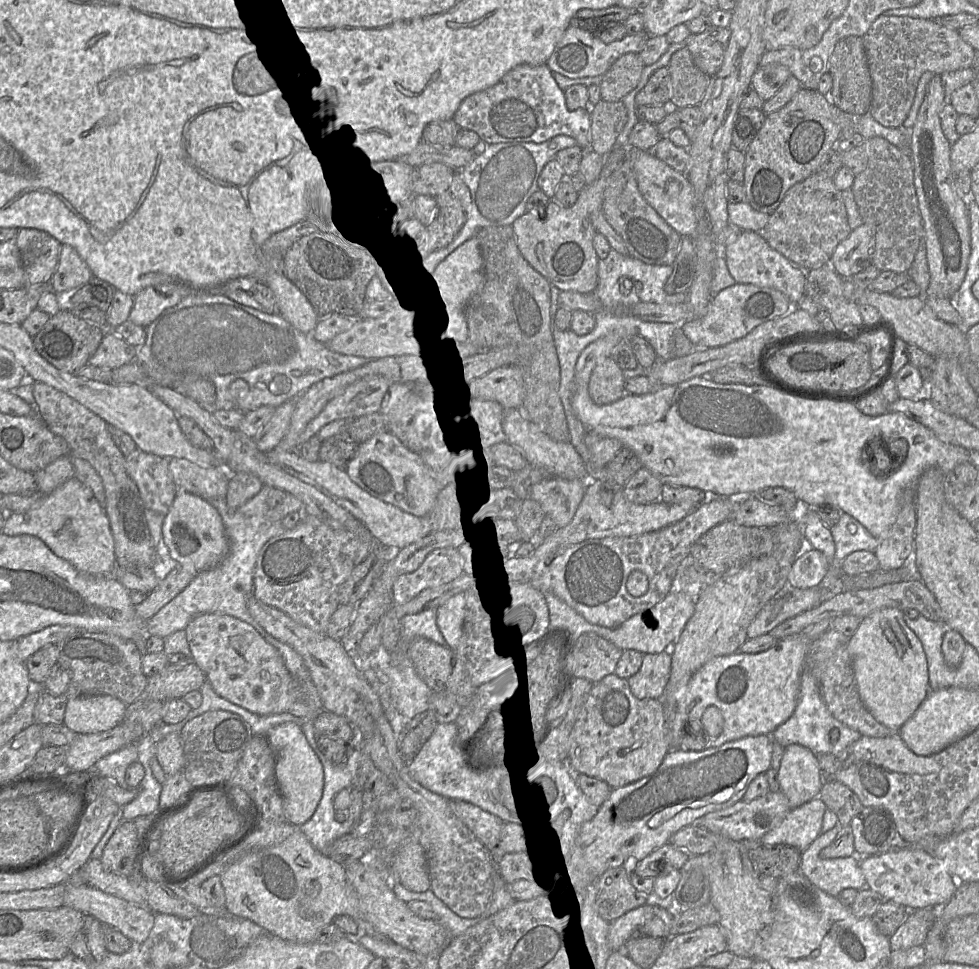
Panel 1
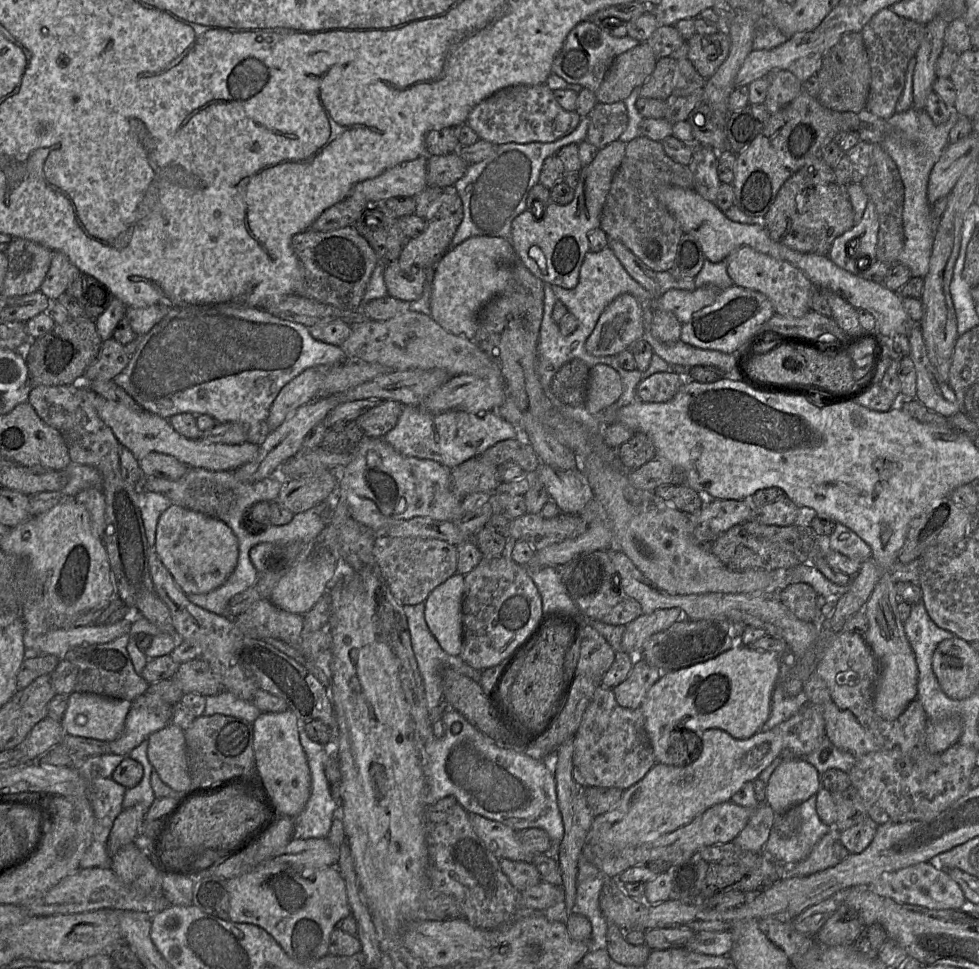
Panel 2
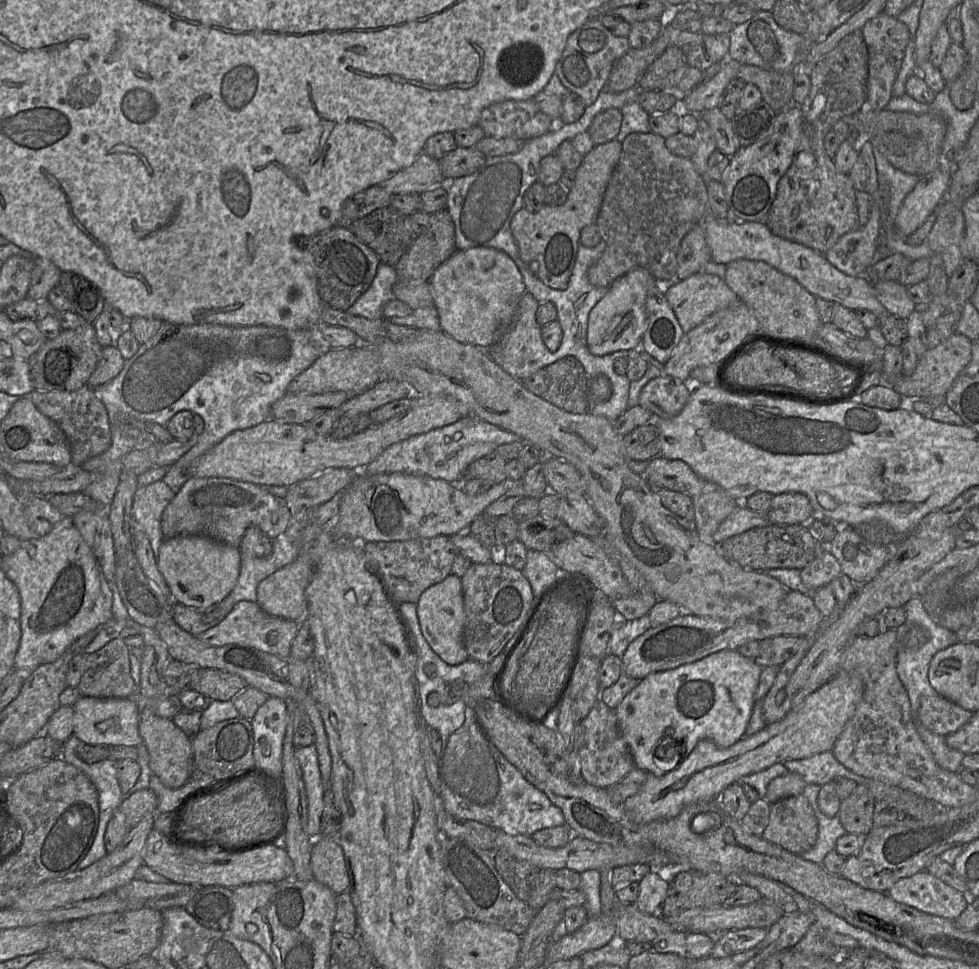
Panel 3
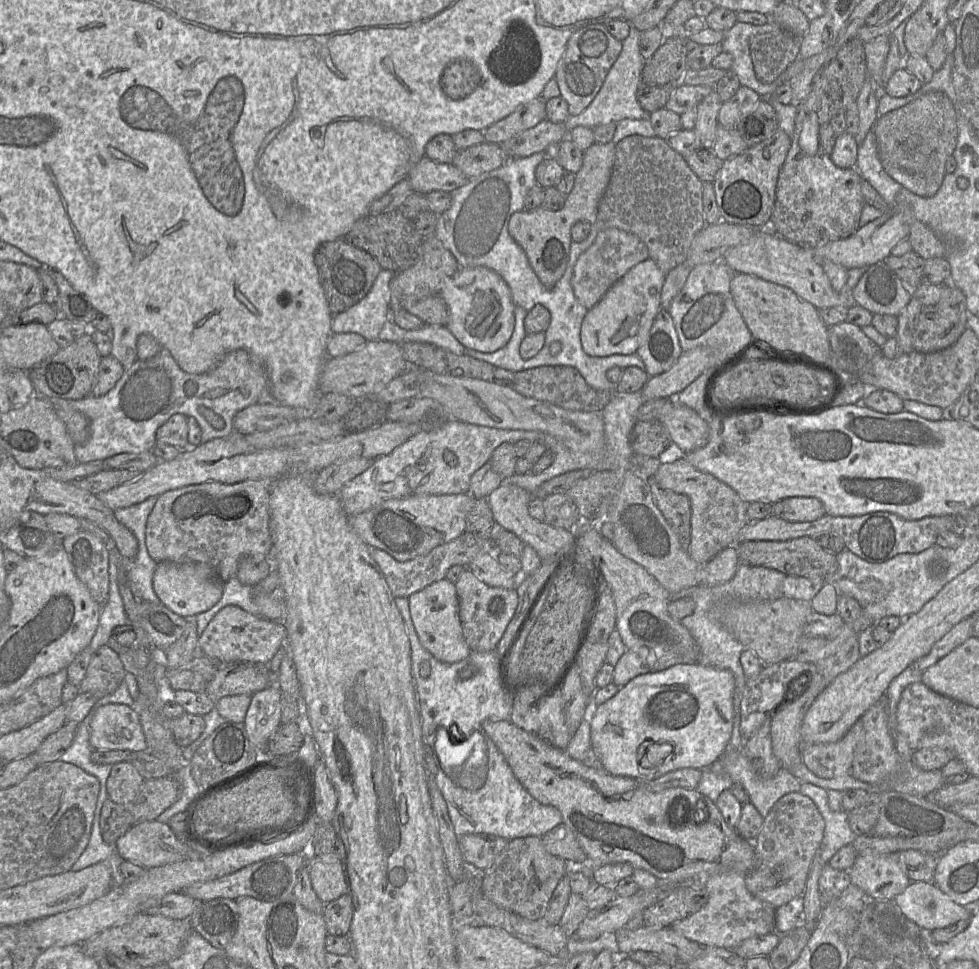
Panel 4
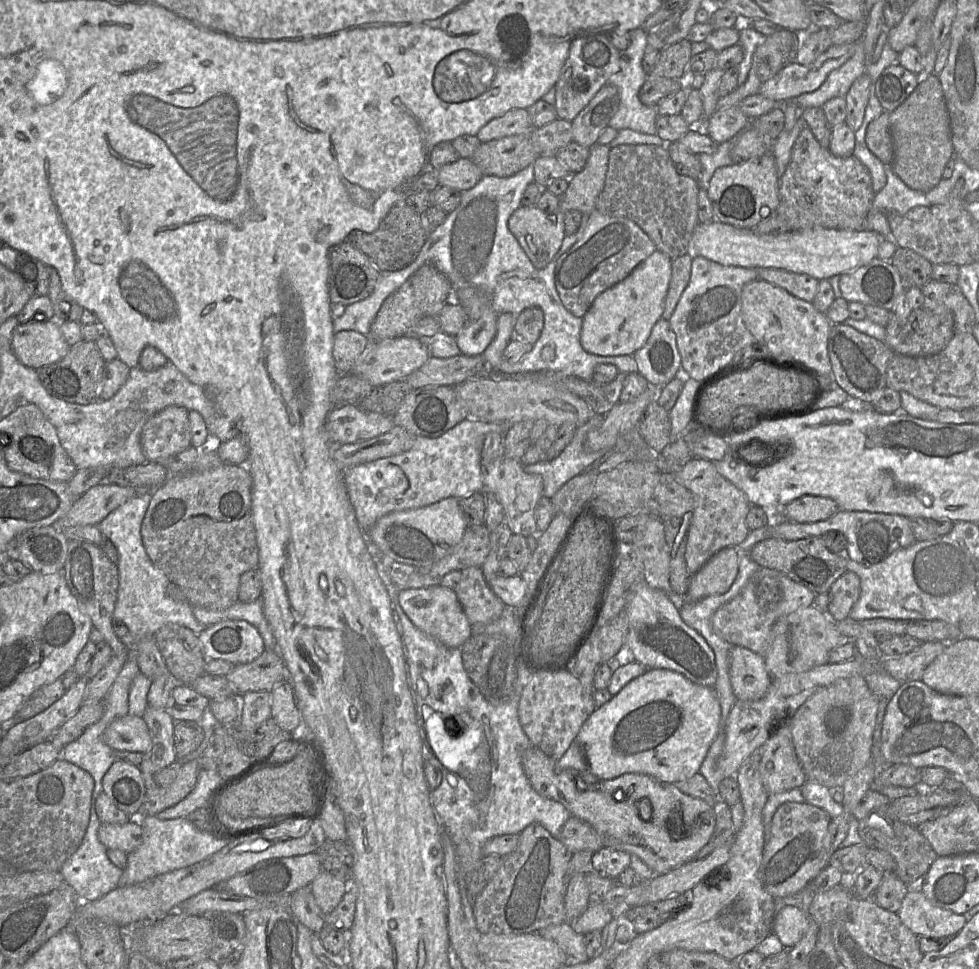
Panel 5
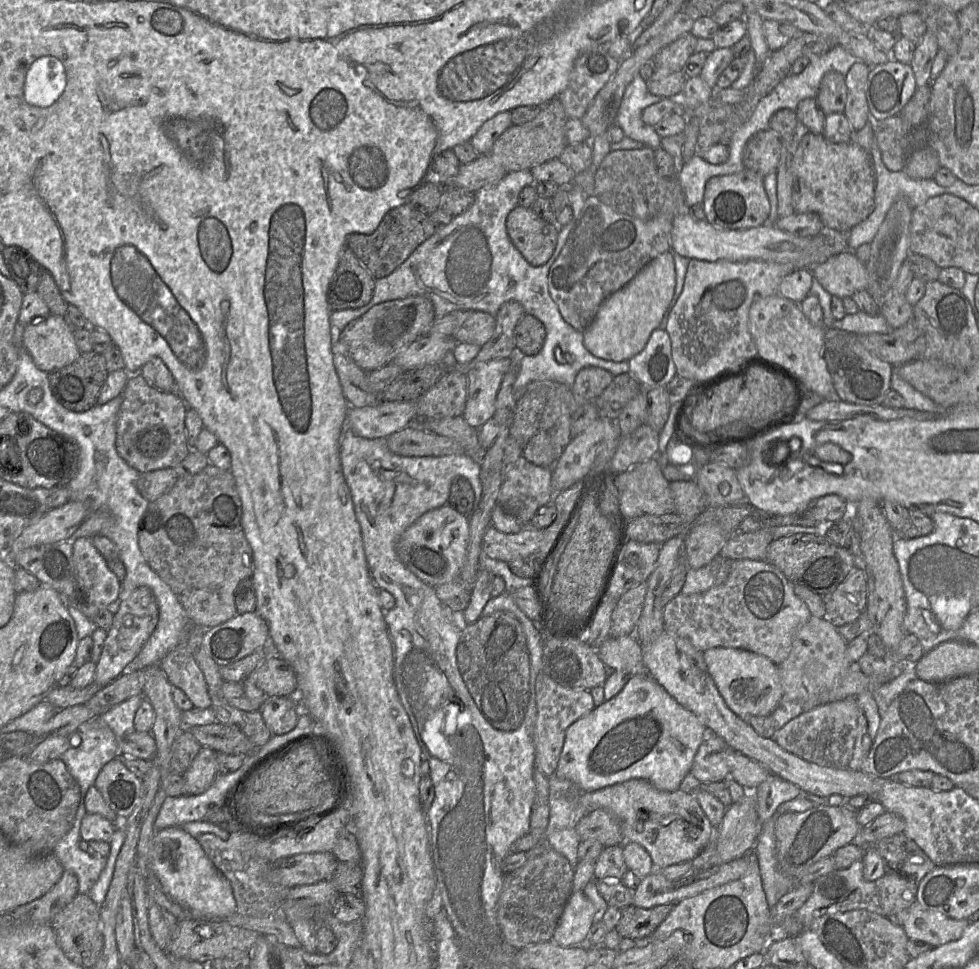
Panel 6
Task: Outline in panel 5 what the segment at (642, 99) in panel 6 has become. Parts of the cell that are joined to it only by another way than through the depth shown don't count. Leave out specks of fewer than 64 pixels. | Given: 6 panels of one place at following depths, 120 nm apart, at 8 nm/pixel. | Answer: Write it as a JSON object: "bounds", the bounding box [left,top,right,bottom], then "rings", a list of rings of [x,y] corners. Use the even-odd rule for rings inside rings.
{"bounds":[607,28,658,134],"rings":[[[637,28],[629,32],[630,44],[620,51],[620,69],[607,81],[617,88],[619,95],[618,109],[609,120],[608,127],[617,131],[620,129],[631,129],[645,134],[657,134],[656,120],[658,118],[657,107],[644,105],[639,99],[639,91],[647,79],[647,73],[642,67],[642,59],[647,47],[648,32],[643,28]]]}

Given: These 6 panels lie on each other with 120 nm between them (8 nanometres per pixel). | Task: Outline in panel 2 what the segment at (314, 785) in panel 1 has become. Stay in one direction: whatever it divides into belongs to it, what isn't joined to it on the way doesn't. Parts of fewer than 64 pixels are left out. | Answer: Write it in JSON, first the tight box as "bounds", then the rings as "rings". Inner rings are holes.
{"bounds":[252,710,311,817],"rings":[[[291,710],[263,712],[252,723],[255,770],[276,815],[297,817],[311,794],[311,774],[299,740],[298,718]]]}

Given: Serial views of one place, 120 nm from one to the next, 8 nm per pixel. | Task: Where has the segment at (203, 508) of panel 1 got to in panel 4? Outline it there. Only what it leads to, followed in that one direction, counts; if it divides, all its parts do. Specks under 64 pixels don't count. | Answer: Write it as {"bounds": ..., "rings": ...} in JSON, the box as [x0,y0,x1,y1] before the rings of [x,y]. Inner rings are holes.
{"bounds":[153,562,224,617],"rings":[[[198,562],[158,563],[153,575],[153,590],[162,604],[182,617],[190,617],[212,608],[222,597],[224,582],[207,564]]]}

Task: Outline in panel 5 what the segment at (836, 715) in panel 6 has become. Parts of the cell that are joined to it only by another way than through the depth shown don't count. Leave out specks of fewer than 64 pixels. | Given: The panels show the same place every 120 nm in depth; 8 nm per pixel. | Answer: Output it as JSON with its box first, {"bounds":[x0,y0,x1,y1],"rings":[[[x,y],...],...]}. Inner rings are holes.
{"bounds":[790,676,879,788],"rings":[[[851,676],[842,678],[825,686],[811,695],[790,718],[790,730],[793,746],[806,773],[807,779],[828,788],[843,786],[845,781],[862,769],[871,759],[873,734],[876,727],[879,698],[870,690],[864,677]],[[834,707],[844,708],[848,712],[845,728],[834,733],[826,725],[826,715]]]}

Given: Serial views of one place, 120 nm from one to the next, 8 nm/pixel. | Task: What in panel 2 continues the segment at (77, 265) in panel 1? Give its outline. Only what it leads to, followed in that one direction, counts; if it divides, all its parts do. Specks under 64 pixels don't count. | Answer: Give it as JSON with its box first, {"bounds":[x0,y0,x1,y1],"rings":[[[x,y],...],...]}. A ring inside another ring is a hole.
{"bounds":[39,251,81,300],"rings":[[[52,251],[51,264],[39,290],[49,299],[55,300],[66,292],[79,274],[81,272],[64,253]]]}

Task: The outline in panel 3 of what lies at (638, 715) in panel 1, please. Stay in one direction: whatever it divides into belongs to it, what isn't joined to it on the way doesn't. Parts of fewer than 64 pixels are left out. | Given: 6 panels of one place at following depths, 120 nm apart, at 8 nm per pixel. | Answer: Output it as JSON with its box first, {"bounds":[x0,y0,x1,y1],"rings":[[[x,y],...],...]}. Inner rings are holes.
{"bounds":[578,698,636,788],"rings":[[[598,698],[581,723],[582,741],[578,754],[581,774],[586,783],[596,787],[608,788],[636,768],[629,746],[620,731],[613,708]]]}

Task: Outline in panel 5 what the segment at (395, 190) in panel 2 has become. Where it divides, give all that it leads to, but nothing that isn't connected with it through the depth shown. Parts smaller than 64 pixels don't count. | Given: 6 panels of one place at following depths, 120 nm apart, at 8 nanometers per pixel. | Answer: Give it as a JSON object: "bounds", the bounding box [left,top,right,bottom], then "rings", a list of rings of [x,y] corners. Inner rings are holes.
{"bounds":[436,157,483,191],"rings":[[[459,157],[456,161],[443,165],[436,172],[440,186],[446,186],[459,191],[474,187],[483,174],[469,158]]]}

